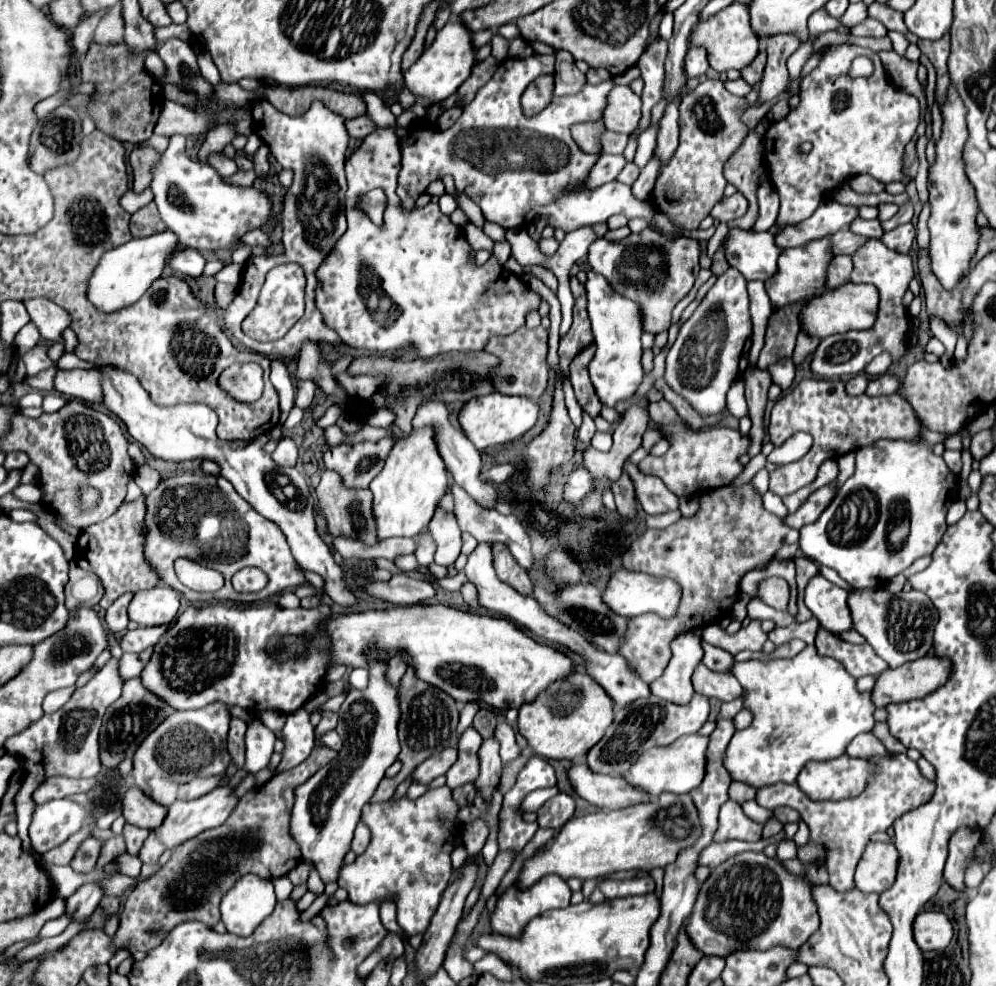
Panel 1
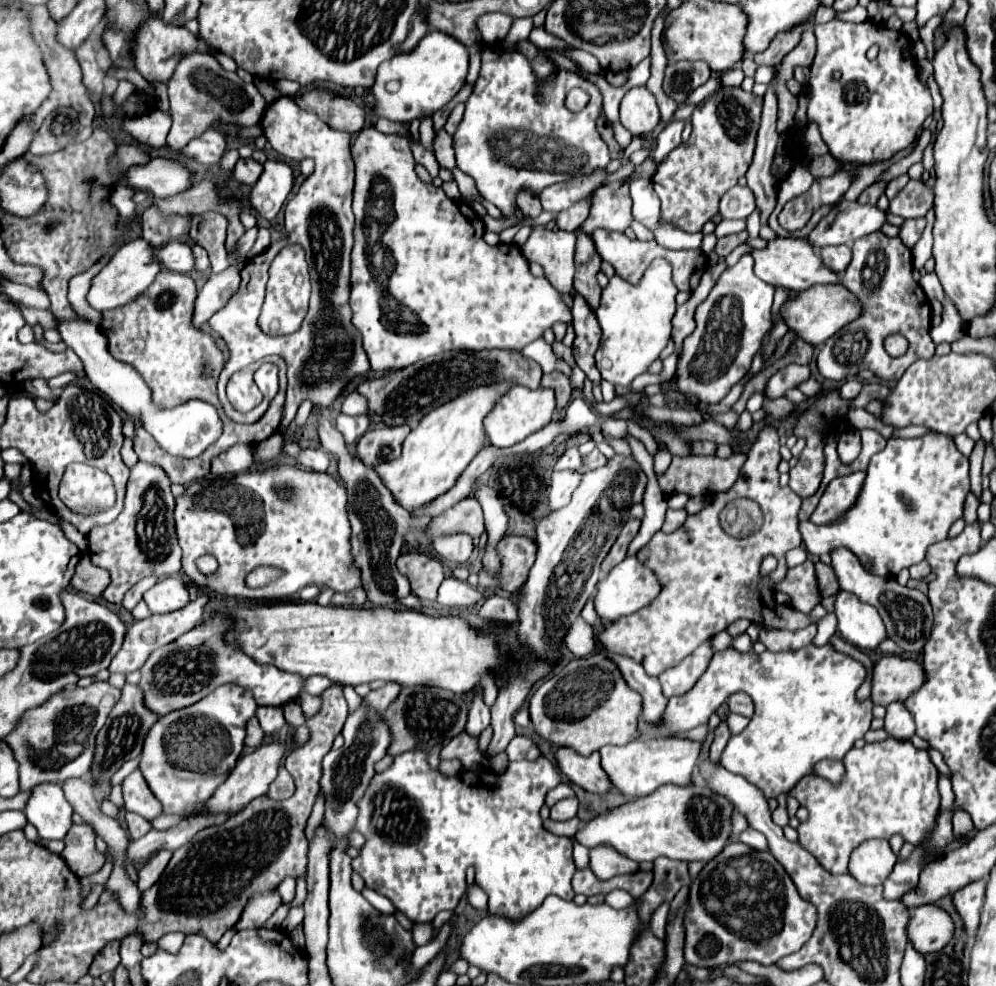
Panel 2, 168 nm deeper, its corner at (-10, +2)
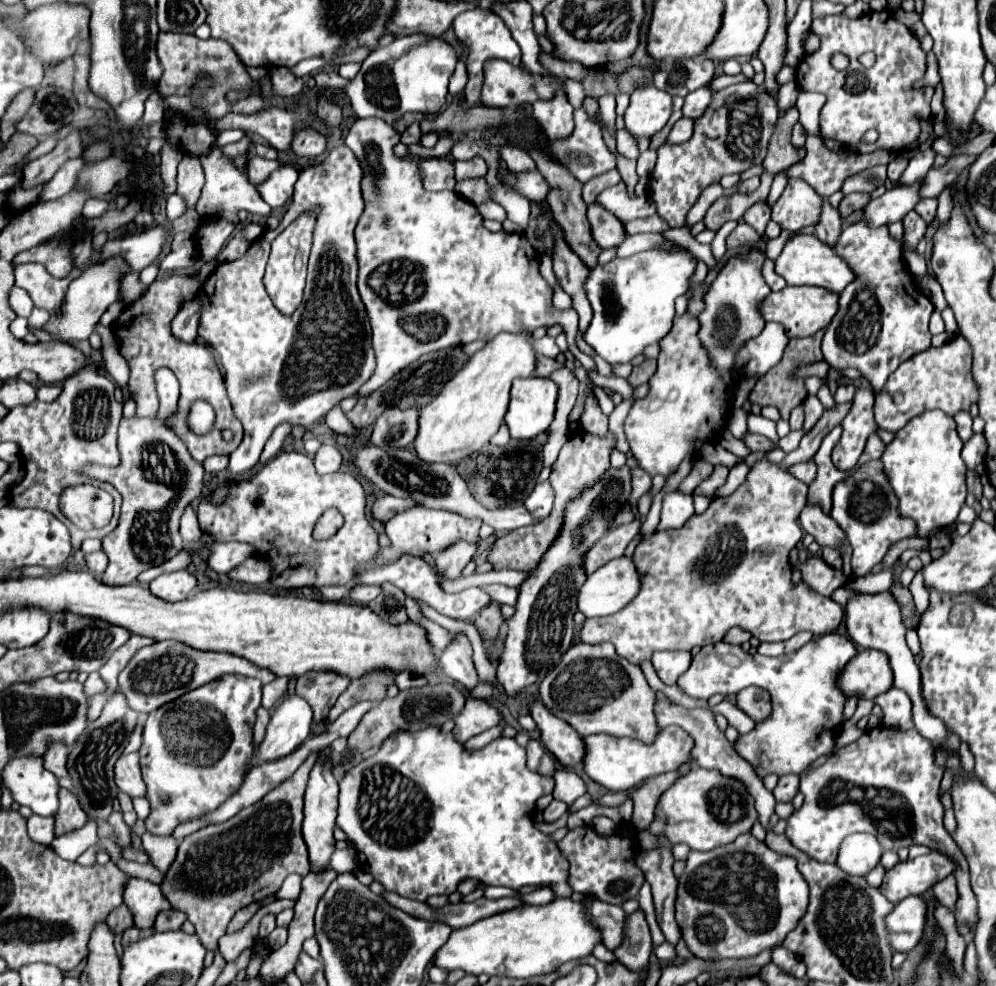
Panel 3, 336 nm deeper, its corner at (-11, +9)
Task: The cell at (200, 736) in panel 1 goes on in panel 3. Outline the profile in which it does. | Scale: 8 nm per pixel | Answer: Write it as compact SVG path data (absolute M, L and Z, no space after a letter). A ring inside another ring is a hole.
M228 674L228 676L222 676L222 678L216 678L214 682L208 682L180 698L176 698L174 702L168 702L172 706L162 706L160 710L148 714L146 718L146 724L144 724L144 740L142 740L142 748L140 748L140 764L142 764L142 776L144 776L144 782L148 786L148 802L152 806L152 814L148 816L146 820L146 828L148 832L152 834L172 834L172 828L182 822L182 820L190 820L190 818L198 818L202 816L206 810L214 810L218 804L224 802L224 798L228 798L232 792L236 792L240 788L240 782L244 780L244 762L248 762L252 758L252 752L254 752L254 746L252 746L252 726L254 726L254 720L256 720L256 710L260 708L260 700L262 700L262 682L256 680L256 678L246 678L246 676L234 676L234 674Z

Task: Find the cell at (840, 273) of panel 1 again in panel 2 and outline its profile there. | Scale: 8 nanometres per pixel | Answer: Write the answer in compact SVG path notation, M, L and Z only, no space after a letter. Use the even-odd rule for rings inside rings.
M827 245L819 251L819 255L823 257L823 263L829 269L843 273L847 261L851 261L851 247L847 247L847 245Z

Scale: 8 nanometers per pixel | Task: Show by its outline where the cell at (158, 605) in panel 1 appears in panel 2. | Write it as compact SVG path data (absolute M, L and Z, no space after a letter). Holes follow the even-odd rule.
M165 577L151 587L143 599L147 601L151 613L171 613L189 603L189 587L181 579Z

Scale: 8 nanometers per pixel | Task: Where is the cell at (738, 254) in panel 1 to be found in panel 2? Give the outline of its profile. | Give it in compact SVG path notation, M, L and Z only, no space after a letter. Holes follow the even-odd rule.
M777 237L769 241L765 249L753 249L751 253L755 257L755 273L759 279L771 283L771 285L781 285L787 289L795 291L805 291L813 285L827 285L827 283L839 283L839 275L831 271L829 267L823 265L821 257L817 257L813 245L807 239L797 239L797 237Z

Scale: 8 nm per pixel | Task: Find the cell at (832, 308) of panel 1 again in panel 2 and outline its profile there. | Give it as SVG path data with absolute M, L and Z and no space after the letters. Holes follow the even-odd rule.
M813 285L811 289L787 299L779 311L779 319L783 319L785 325L797 337L815 347L823 345L831 335L835 335L843 325L851 323L855 317L859 317L859 301L843 285Z

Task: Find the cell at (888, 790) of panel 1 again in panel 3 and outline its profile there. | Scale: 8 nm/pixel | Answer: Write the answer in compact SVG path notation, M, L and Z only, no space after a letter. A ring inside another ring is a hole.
M886 726L872 728L856 742L838 748L822 766L800 774L804 804L788 818L786 836L796 848L828 864L836 864L840 842L854 832L876 834L884 850L926 844L952 856L958 862L954 876L960 894L956 902L956 924L960 934L970 938L970 928L978 922L976 896L970 888L968 862L942 824L944 806L938 798L942 774L944 770L934 764L932 744L920 732L902 732ZM908 810L912 824L908 824Z

